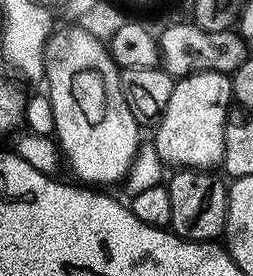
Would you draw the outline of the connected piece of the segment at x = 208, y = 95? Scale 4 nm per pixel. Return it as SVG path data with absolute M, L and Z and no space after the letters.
M193 72L189 76L180 78L175 84L173 93L169 97L169 105L165 105L162 115L157 120L159 128L155 131L153 142L157 149L157 157L161 157L164 165L171 169L200 168L214 169L223 161L223 145L227 124L229 122L229 110L227 111L227 99L229 103L229 79L221 72Z

